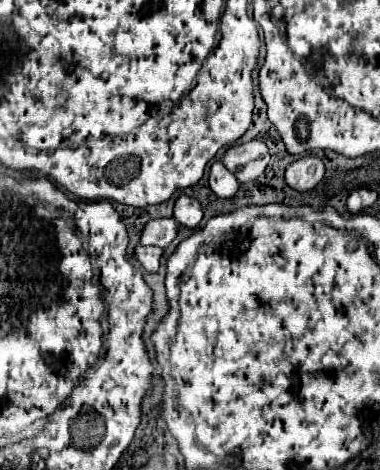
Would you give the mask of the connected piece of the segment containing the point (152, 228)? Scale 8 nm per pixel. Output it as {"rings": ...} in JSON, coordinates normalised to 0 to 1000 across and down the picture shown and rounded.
{"rings":[[[405,464],[389,468],[368,498],[374,523],[421,523],[437,528],[463,506],[463,468],[458,464]]]}

